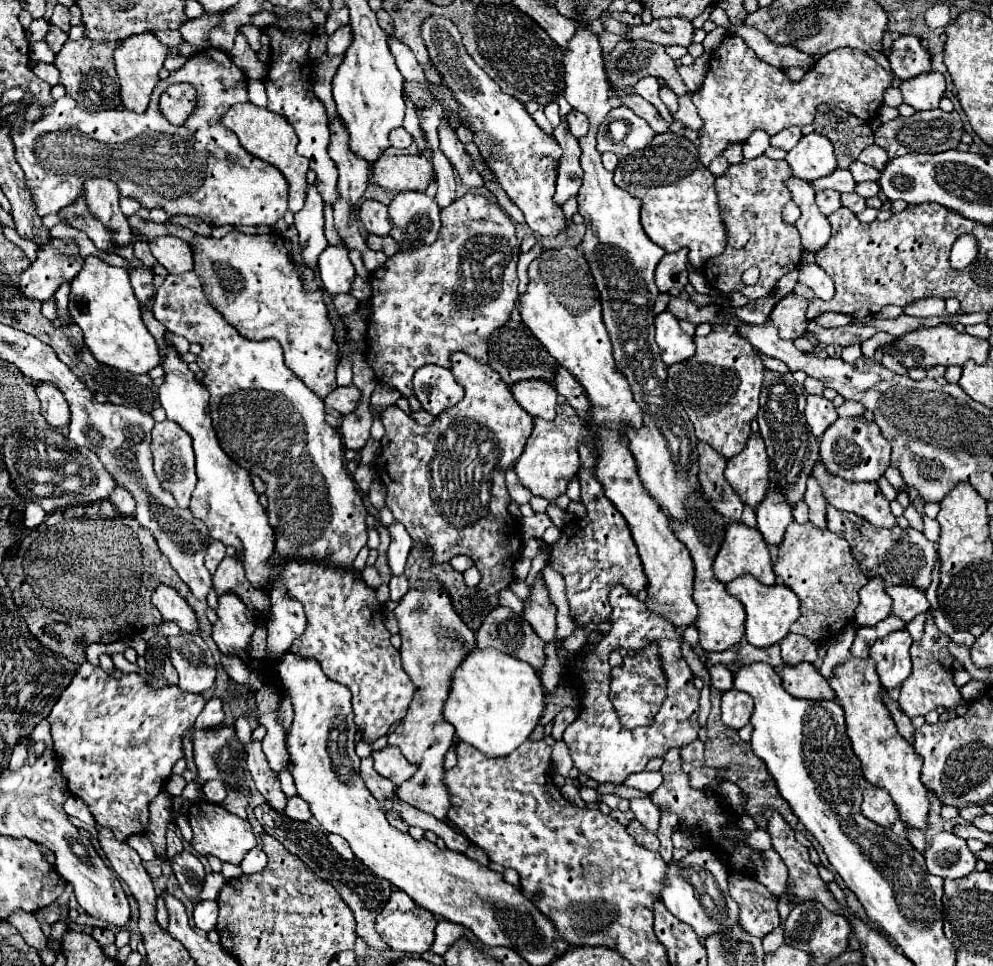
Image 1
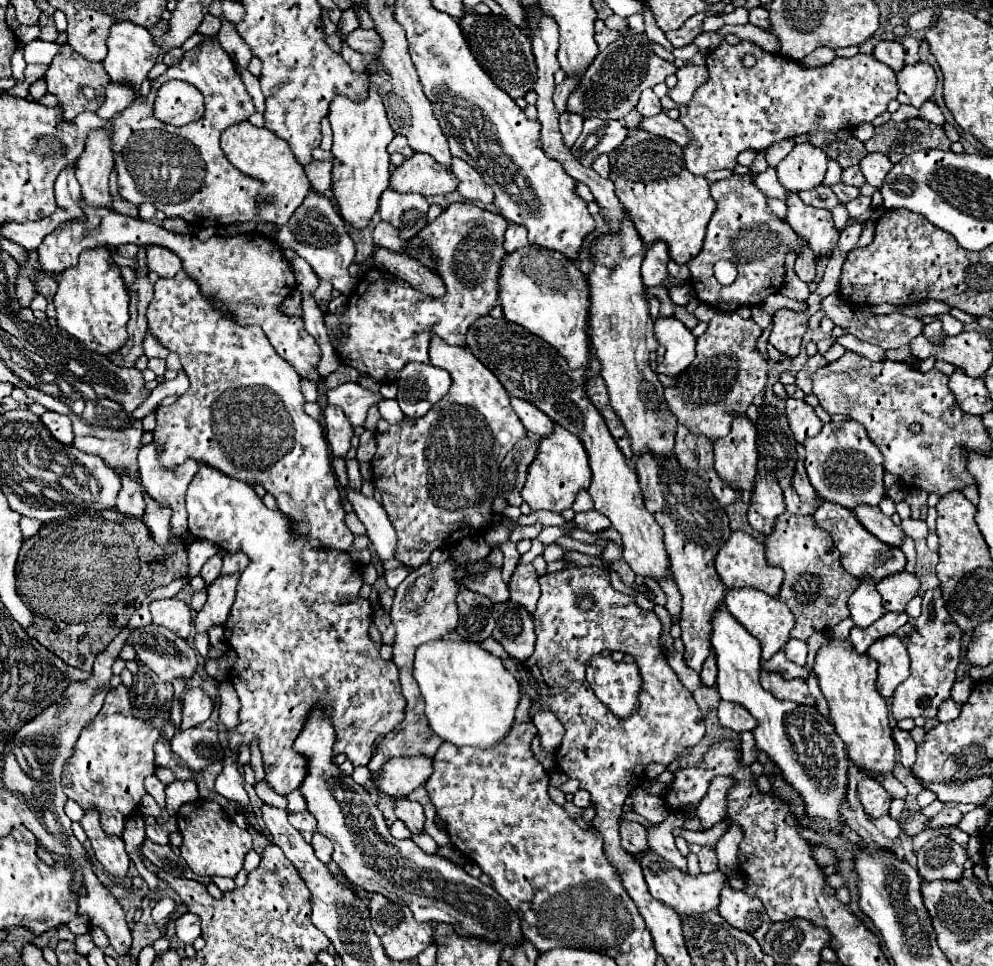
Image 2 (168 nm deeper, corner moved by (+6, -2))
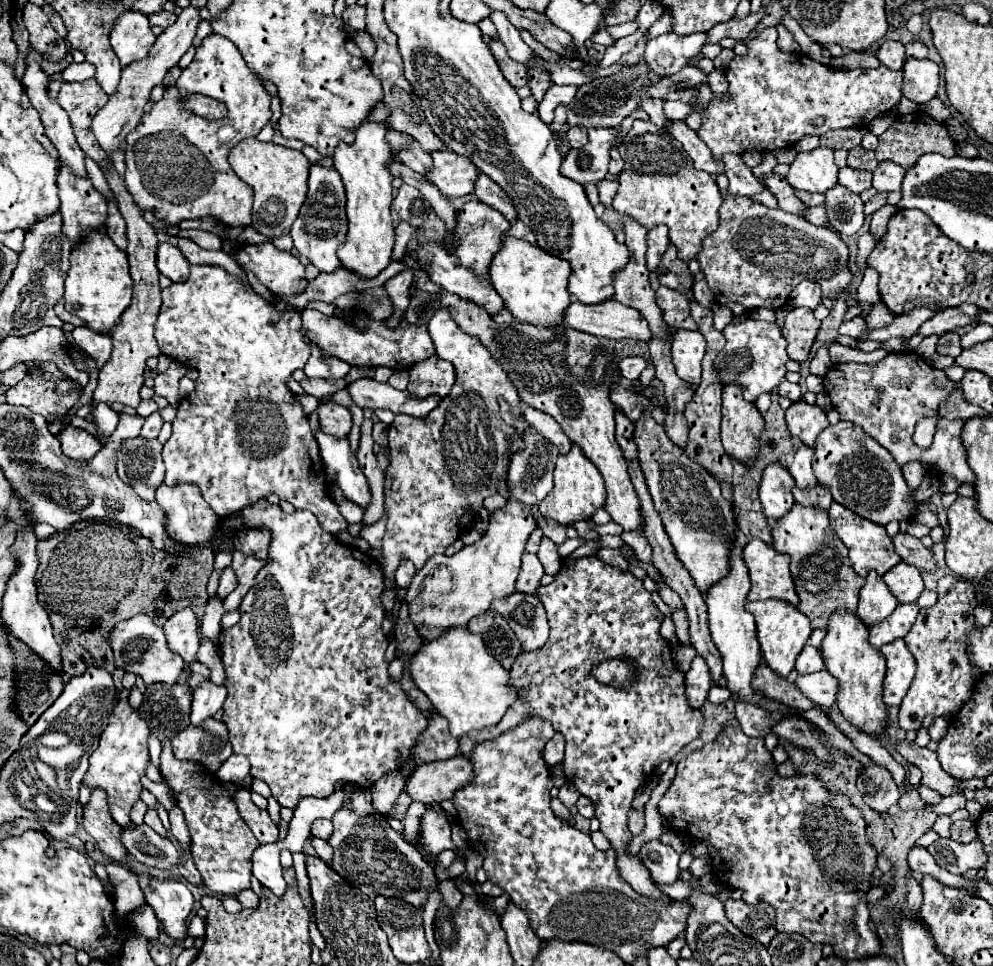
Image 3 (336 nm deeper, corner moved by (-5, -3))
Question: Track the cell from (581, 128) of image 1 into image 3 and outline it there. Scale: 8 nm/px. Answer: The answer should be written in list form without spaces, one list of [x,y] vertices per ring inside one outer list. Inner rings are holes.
[[[582,126],[570,128],[570,130],[568,130],[568,134],[566,134],[566,138],[568,138],[568,144],[570,144],[570,148],[582,148],[582,146],[588,142],[586,128],[582,128]]]

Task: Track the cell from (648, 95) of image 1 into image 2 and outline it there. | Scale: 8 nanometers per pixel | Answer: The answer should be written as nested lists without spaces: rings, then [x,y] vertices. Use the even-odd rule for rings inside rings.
[[[645,89],[639,97],[639,103],[637,103],[637,111],[643,115],[643,117],[651,117],[651,115],[657,115],[663,111],[661,103],[659,103],[659,97],[653,93],[653,89]]]

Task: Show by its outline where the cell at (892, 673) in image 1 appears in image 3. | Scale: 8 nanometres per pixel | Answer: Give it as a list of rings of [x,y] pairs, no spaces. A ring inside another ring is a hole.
[[[894,640],[880,648],[886,658],[886,678],[884,678],[884,704],[900,706],[910,682],[916,672],[916,660],[906,650],[904,640]]]

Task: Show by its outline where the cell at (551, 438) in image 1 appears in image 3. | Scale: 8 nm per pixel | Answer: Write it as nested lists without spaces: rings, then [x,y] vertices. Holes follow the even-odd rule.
[[[572,446],[572,450],[564,456],[558,456],[556,470],[554,470],[554,490],[540,502],[540,514],[560,522],[560,524],[572,524],[578,520],[588,520],[598,508],[604,506],[606,490],[604,482],[600,478],[600,472],[588,458],[582,454],[578,446]]]

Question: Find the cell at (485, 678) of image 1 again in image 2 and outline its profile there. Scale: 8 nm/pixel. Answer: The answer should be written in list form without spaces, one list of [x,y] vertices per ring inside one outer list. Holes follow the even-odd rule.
[[[439,639],[421,645],[415,655],[413,677],[425,699],[429,725],[443,741],[493,749],[509,735],[521,699],[521,685],[499,657],[493,657],[477,643]]]

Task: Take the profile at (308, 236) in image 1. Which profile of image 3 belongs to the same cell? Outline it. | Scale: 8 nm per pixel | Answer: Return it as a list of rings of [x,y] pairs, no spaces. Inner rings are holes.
[[[312,346],[312,356],[304,366],[304,374],[308,378],[324,378],[324,380],[338,380],[348,374],[350,366],[338,358],[322,358],[320,348]]]

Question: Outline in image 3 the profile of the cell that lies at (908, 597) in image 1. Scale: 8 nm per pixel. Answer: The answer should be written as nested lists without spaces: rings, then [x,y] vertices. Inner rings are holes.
[[[900,562],[898,566],[894,566],[892,570],[888,570],[888,574],[882,576],[882,580],[888,584],[888,588],[892,590],[892,594],[898,598],[900,604],[906,602],[916,602],[918,596],[924,590],[924,582],[920,576],[920,570]]]

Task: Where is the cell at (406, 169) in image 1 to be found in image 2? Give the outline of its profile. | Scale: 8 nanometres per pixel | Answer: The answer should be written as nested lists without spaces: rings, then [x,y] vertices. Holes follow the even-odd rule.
[[[415,153],[405,159],[393,173],[389,189],[399,193],[419,193],[423,197],[449,193],[457,189],[457,179],[427,153]]]

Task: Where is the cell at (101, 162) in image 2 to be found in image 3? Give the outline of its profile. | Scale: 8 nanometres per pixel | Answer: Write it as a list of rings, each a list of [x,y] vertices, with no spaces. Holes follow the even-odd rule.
[[[192,6],[184,8],[182,14],[178,16],[178,20],[158,36],[158,40],[154,42],[148,58],[142,58],[140,62],[132,62],[132,66],[122,68],[122,78],[120,78],[120,84],[118,84],[118,92],[108,100],[108,104],[92,120],[92,132],[94,132],[96,140],[100,142],[100,146],[106,150],[106,154],[116,150],[120,146],[120,142],[128,136],[128,132],[132,132],[136,128],[136,122],[144,114],[144,104],[148,102],[150,90],[164,80],[168,70],[172,66],[176,66],[178,60],[184,56],[184,52],[192,46],[192,38],[196,36],[198,22],[200,22],[198,10],[192,8]]]

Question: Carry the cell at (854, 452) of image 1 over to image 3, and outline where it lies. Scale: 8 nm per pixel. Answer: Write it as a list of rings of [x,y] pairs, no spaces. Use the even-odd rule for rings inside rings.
[[[838,422],[818,434],[814,446],[814,474],[820,484],[828,486],[838,504],[874,524],[886,526],[892,520],[910,520],[918,510],[910,500],[914,492],[908,488],[900,466],[886,448],[852,422]]]

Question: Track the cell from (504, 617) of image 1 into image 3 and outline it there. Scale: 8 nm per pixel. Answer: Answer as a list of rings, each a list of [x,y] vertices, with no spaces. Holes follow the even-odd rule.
[[[514,592],[508,598],[492,602],[490,610],[502,614],[508,620],[512,632],[522,642],[524,652],[540,650],[546,644],[548,640],[546,612],[536,596]]]

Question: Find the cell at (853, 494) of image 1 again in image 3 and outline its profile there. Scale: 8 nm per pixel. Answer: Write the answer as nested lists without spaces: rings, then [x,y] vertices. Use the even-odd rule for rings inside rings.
[[[898,534],[892,538],[892,542],[894,542],[894,548],[896,548],[898,556],[902,558],[902,562],[916,566],[922,572],[934,572],[938,568],[932,552],[918,538],[914,538],[910,534]]]

